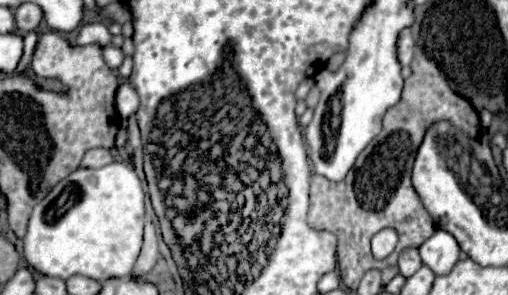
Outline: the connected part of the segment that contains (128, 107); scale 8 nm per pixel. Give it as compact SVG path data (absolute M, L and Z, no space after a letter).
M122 83L116 93L116 111L122 119L128 119L138 109L138 95L130 83Z

